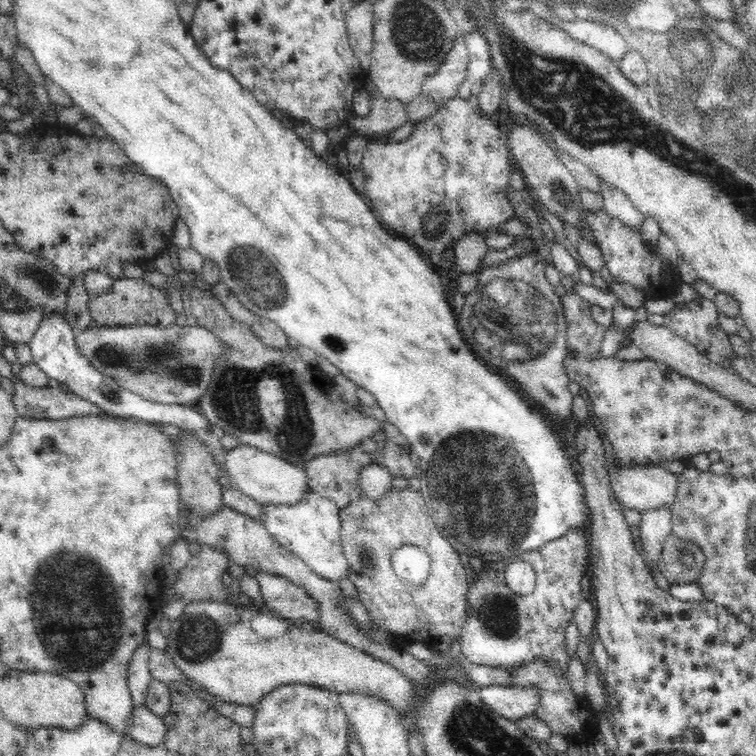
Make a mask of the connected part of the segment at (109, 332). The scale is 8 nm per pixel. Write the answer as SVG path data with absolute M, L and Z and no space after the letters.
M97 326L75 331L79 352L104 376L113 378L118 386L134 391L142 398L164 404L195 405L206 392L216 362L229 350L228 343L203 326Z

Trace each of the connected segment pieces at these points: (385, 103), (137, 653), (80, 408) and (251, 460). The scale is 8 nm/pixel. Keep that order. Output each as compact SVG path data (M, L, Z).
M379 93L370 95L370 111L366 116L352 117L348 125L354 130L360 130L363 136L369 138L385 138L392 130L400 128L408 121L406 105L386 99Z
M145 641L134 651L127 670L128 689L130 697L134 701L134 706L144 707L148 688L153 681L150 676L148 662L150 662L150 646Z
M20 378L13 385L11 399L22 418L62 420L74 415L107 414L99 406L69 390L28 386Z
M239 444L228 450L224 456L224 466L234 477L236 488L263 505L297 505L305 501L308 494L312 492L312 487L309 485L309 473L305 466L298 466L251 446Z

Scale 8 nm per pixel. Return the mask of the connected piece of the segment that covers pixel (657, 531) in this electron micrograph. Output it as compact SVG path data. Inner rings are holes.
M662 506L646 510L641 514L642 520L636 532L640 535L642 554L646 554L646 565L653 572L658 567L662 545L666 536L671 534L671 506ZM650 564L656 565L651 567Z

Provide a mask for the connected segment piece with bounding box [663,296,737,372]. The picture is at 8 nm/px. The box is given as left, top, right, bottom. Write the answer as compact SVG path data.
M699 296L688 303L686 307L666 313L663 325L682 337L688 344L694 345L711 364L719 365L719 368L732 372L734 369L732 362L736 360L737 355L728 339L729 334L722 329L718 317L719 309L715 301Z

